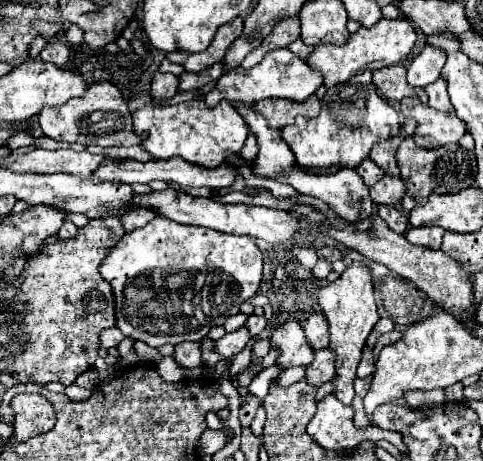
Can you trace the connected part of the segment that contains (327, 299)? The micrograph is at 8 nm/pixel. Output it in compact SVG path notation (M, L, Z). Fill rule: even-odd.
M353 261L335 283L325 285L319 289L319 305L329 321L329 347L337 353L337 377L335 377L335 393L341 403L349 405L353 399L353 381L355 371L361 359L363 345L367 341L367 335L371 333L373 325L379 321L377 305L375 305L375 289L373 289L373 277L371 267L361 261Z

